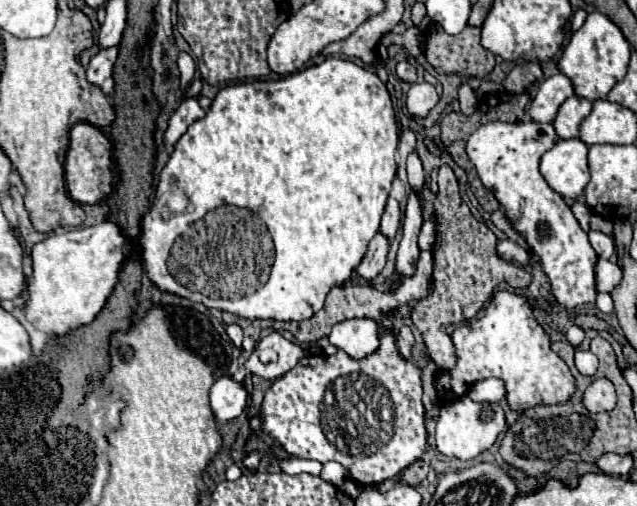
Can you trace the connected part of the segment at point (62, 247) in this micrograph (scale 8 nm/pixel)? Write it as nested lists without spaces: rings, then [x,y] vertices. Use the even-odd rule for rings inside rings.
[[[113,222],[57,232],[35,244],[31,250],[33,272],[23,306],[25,318],[49,336],[65,336],[67,332],[93,322],[117,284],[117,272],[127,254],[129,242]]]

